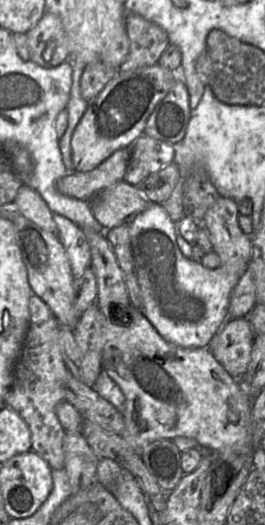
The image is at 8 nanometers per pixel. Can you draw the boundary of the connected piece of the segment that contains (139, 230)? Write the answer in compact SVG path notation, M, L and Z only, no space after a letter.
M150 203L149 206L144 211L134 215L128 221L128 231L129 231L129 241L130 241L132 258L133 258L133 264L142 297L142 308L140 311L153 325L153 327L160 334L160 336L167 342L184 348L208 347L213 336L221 329L223 324L229 318L228 309L229 309L231 293L235 288L235 286L238 284L242 274L237 272L230 272L224 266L220 266L216 269L208 269L204 267L201 262L196 262L193 259L186 258L180 251L176 242L177 224L170 219L163 205L160 203Z

